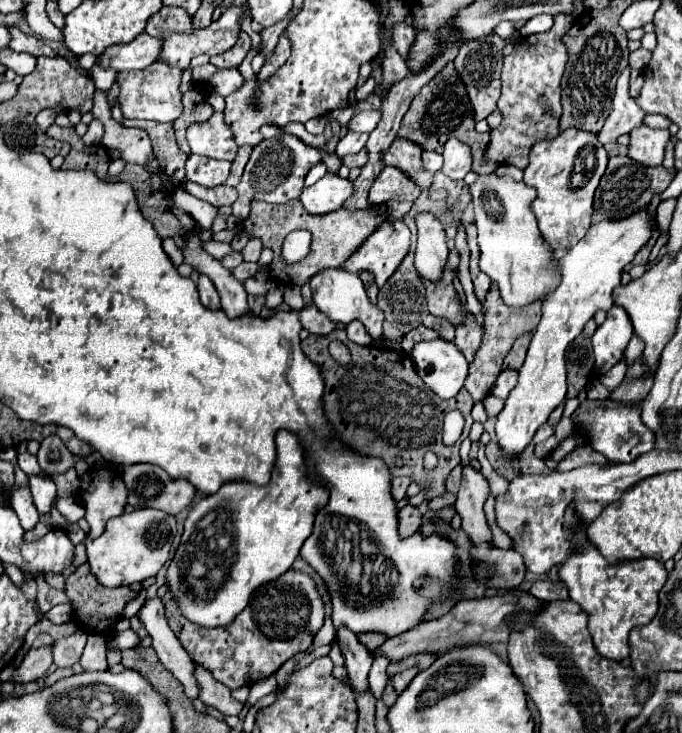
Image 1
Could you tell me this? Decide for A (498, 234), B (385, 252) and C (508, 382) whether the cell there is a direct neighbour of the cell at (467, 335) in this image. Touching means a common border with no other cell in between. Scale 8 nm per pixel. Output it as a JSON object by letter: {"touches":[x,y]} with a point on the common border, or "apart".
{"A":"apart","B":"apart","C":"apart"}

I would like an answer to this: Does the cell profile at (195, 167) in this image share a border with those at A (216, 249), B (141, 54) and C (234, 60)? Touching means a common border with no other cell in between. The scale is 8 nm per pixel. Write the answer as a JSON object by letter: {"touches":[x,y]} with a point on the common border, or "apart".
{"A":"apart","B":"apart","C":"apart"}

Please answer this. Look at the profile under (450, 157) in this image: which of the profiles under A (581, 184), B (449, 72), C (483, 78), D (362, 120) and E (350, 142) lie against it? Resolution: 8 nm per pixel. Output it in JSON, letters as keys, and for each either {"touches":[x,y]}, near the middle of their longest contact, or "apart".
{"A":"apart","B":{"touches":[464,143]},"C":"apart","D":"apart","E":"apart"}

